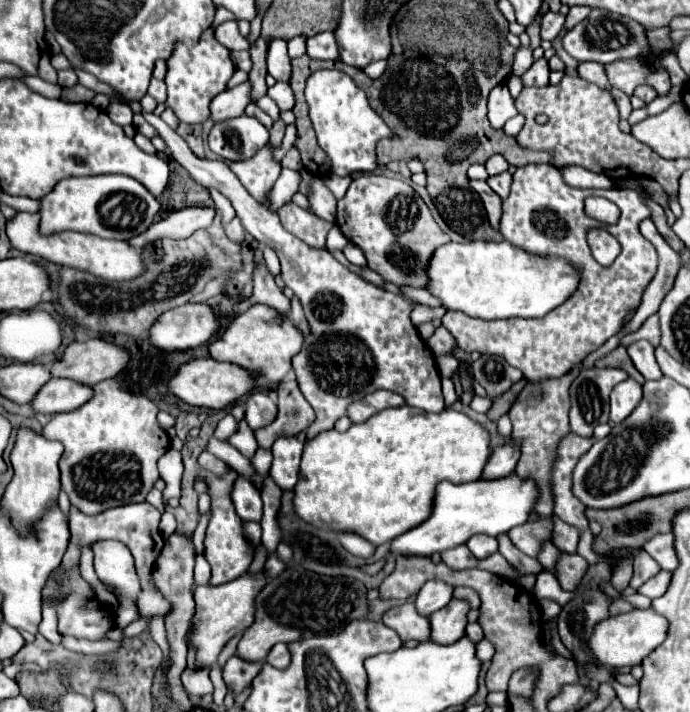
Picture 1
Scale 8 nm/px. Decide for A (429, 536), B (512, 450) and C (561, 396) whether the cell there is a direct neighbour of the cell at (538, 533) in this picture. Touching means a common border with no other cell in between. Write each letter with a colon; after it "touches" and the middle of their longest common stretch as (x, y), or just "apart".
A: touches (516, 526)
B: apart
C: touches (544, 517)

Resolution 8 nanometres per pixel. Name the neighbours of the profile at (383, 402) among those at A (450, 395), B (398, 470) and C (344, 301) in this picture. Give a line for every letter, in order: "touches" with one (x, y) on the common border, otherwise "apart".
A: apart
B: touches (377, 412)
C: touches (375, 391)

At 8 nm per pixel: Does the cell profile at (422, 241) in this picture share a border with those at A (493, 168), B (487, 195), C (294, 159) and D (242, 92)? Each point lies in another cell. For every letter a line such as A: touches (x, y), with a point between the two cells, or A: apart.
A: apart
B: apart
C: apart
D: apart

